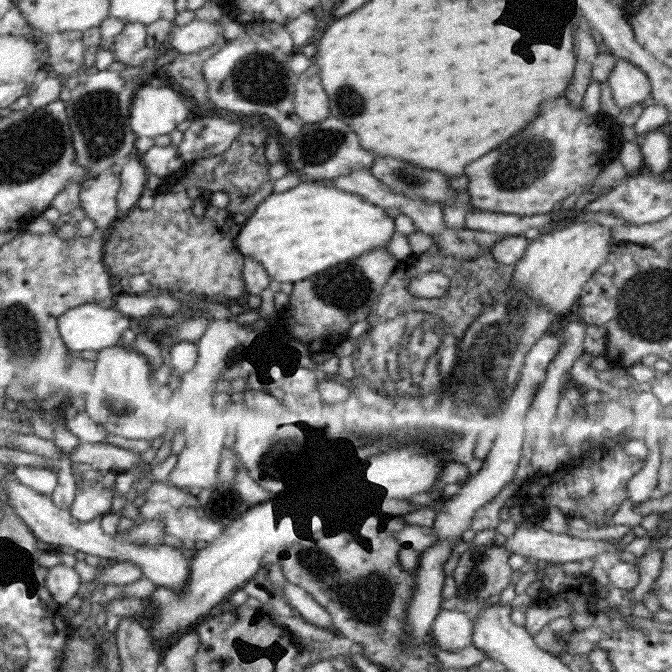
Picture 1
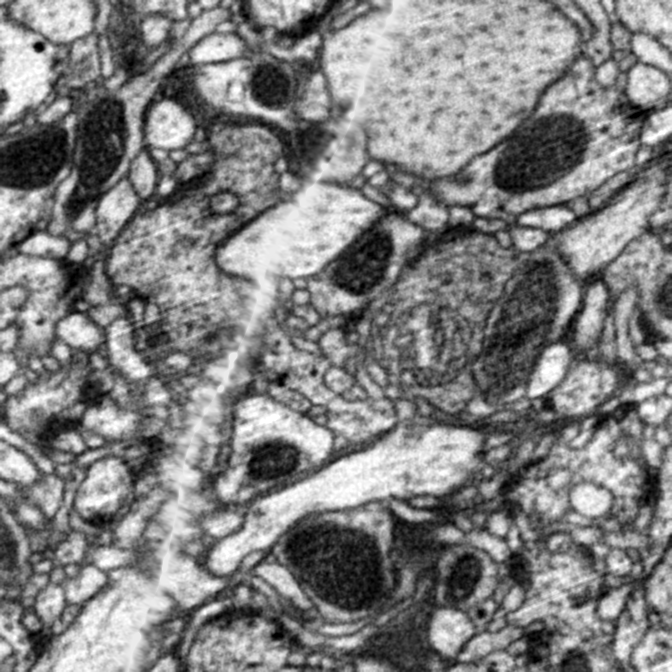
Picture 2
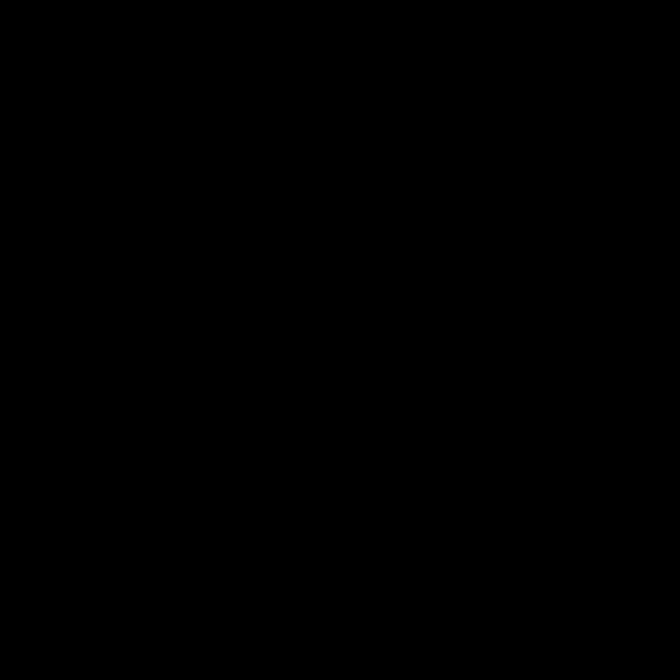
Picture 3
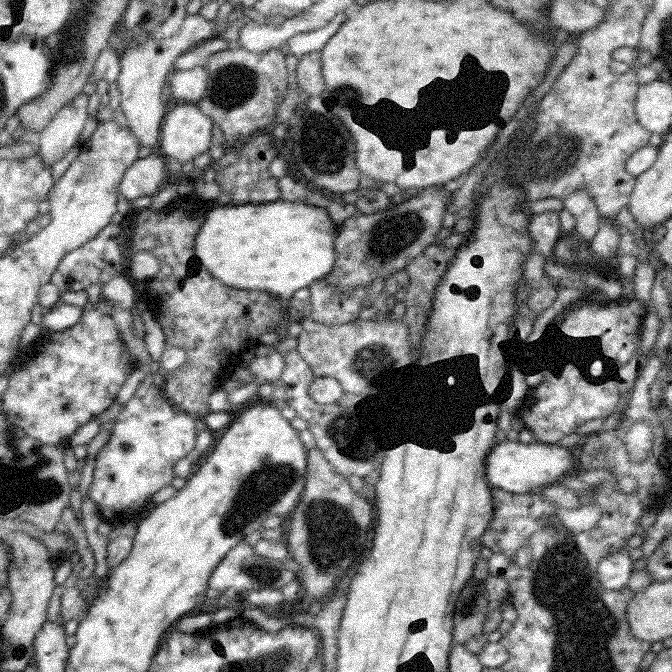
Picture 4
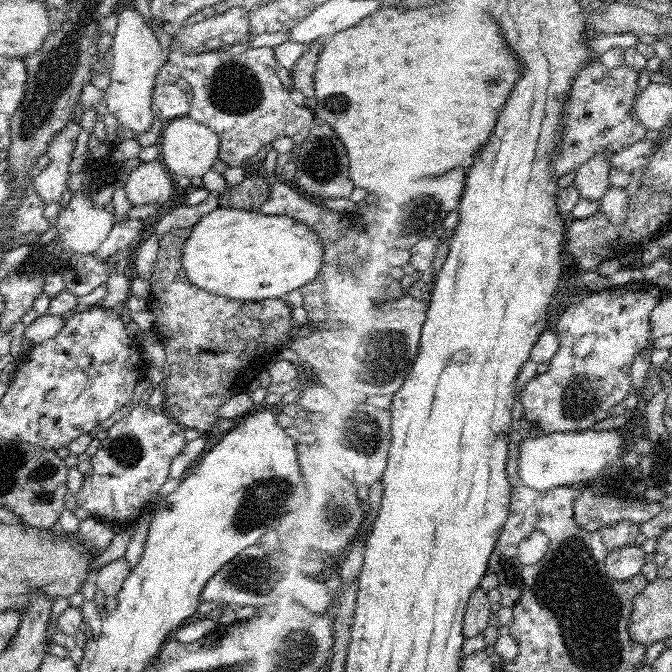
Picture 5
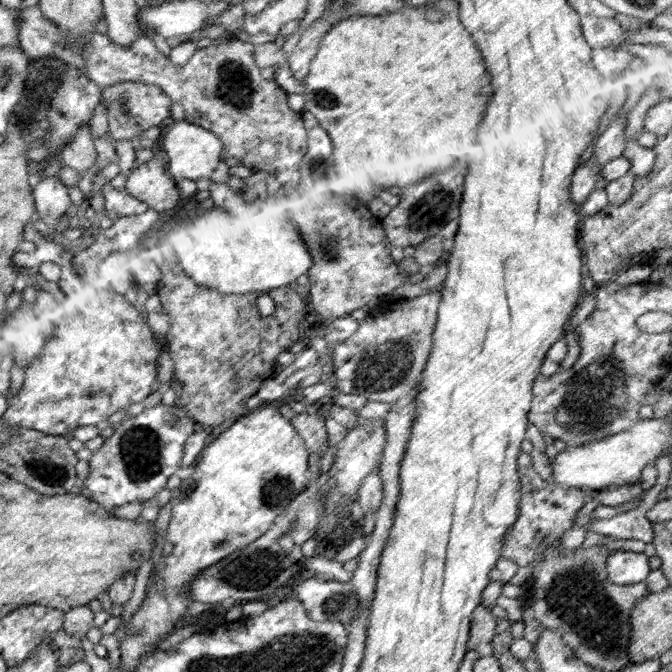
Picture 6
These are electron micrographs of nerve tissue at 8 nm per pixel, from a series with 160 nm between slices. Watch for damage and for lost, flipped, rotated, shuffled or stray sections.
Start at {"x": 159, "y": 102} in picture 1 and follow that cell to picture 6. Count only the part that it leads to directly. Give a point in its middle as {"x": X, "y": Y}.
{"x": 192, "y": 152}

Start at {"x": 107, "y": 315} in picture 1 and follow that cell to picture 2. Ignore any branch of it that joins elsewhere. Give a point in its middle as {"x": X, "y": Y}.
{"x": 78, "y": 331}

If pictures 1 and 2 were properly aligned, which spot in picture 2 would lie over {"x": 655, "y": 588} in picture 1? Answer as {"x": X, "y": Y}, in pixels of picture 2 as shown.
{"x": 650, "y": 579}

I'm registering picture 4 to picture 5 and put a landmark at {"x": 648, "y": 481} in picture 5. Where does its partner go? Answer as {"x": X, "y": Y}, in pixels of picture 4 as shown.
{"x": 646, "y": 488}

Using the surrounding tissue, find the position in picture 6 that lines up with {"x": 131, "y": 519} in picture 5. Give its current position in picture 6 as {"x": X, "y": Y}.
{"x": 140, "y": 509}

